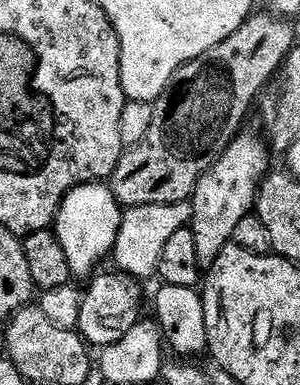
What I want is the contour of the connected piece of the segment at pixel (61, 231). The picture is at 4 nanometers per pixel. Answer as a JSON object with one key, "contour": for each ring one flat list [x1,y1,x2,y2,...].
{"contour":[[103,182,83,185,64,198,55,215,53,231,61,242,61,250,65,250,65,258,69,258,72,277,90,277,99,260,112,255,123,214,124,209,117,202,115,193]]}

